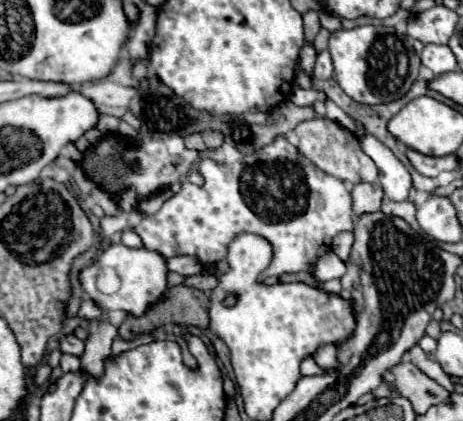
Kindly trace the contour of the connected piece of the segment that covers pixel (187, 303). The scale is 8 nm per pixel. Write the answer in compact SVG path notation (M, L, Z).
M186 285L170 287L162 299L148 307L142 317L128 315L120 327L122 337L132 337L138 333L148 333L154 327L180 323L186 327L208 327L208 297L200 289L192 289Z

